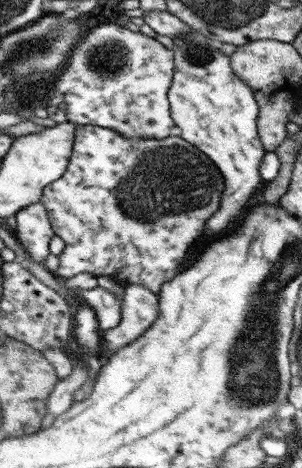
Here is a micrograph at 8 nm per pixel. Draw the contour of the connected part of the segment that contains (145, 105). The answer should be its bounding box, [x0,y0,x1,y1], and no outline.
[55,23,174,139]

